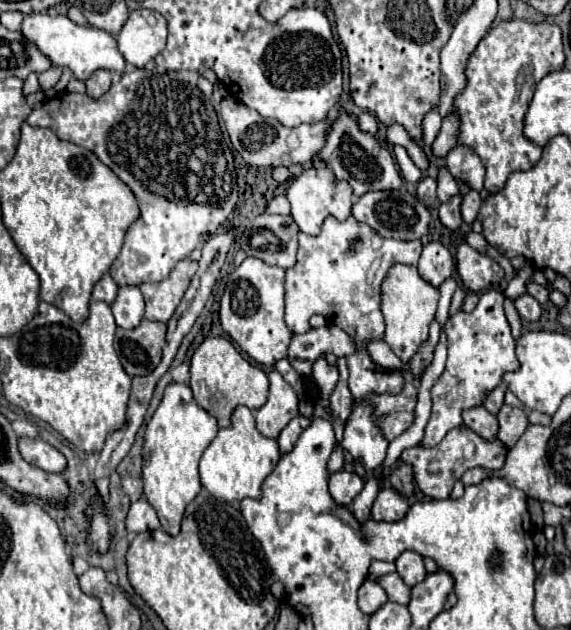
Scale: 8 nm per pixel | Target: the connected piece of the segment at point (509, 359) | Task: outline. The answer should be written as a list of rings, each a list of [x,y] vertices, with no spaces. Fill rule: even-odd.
[[[485,290],[473,312],[453,314],[445,324],[445,332],[449,356],[445,372],[431,388],[433,410],[425,428],[425,438],[421,442],[423,446],[439,444],[451,428],[463,424],[461,410],[483,404],[487,392],[491,392],[501,382],[503,374],[519,368],[515,358],[515,340],[503,314],[503,294],[497,290]]]

